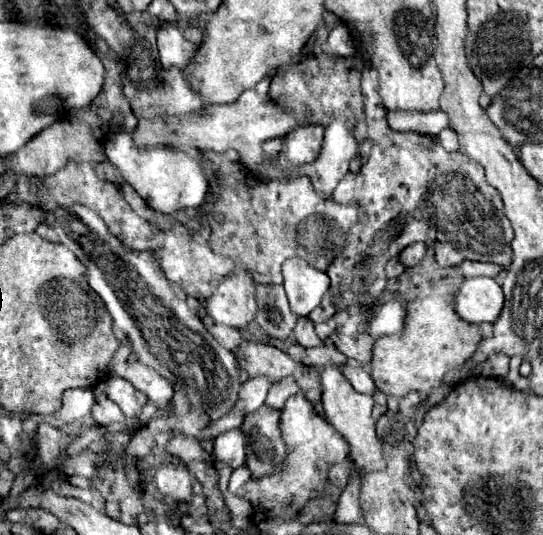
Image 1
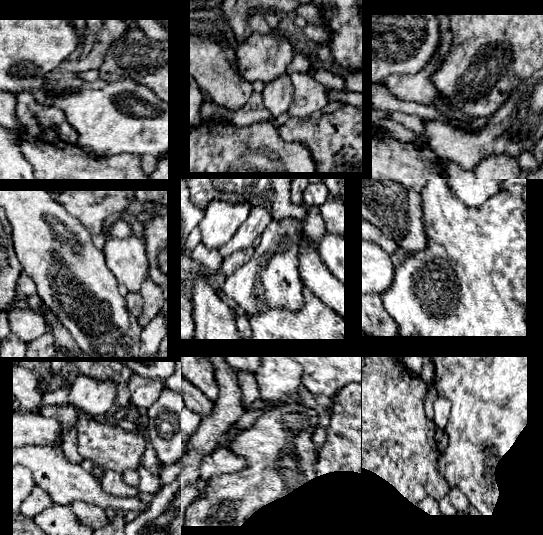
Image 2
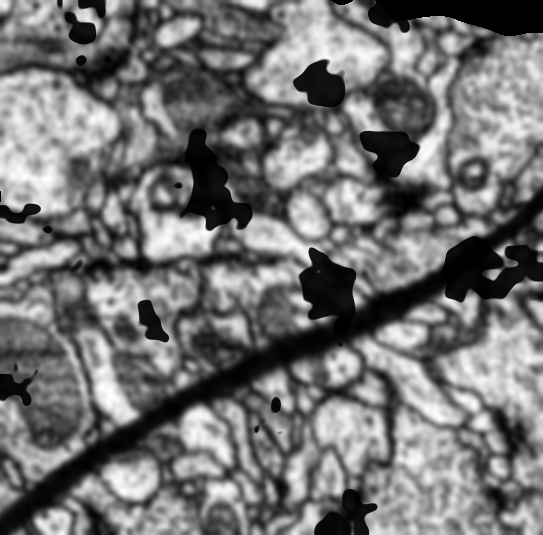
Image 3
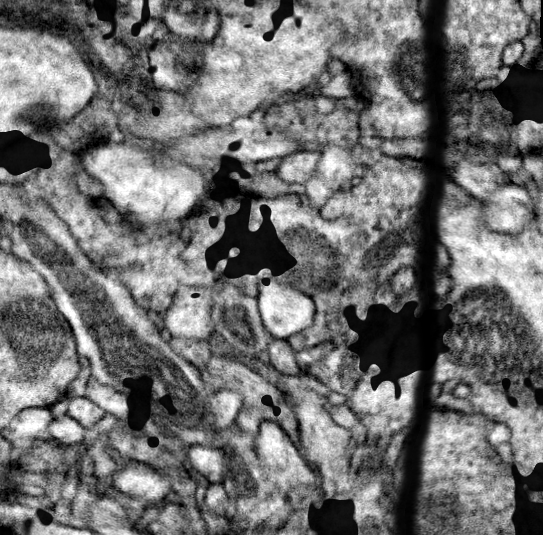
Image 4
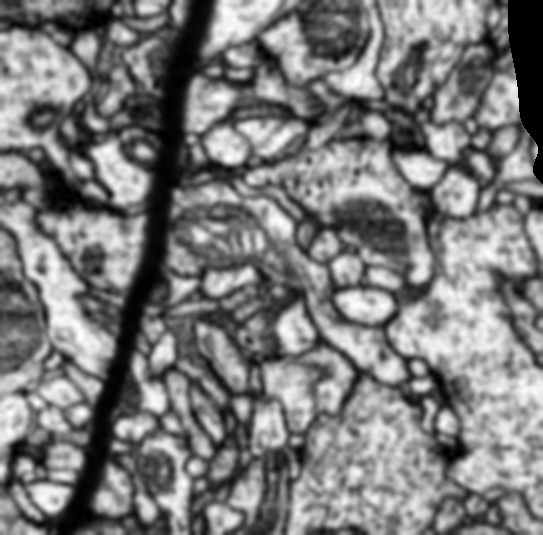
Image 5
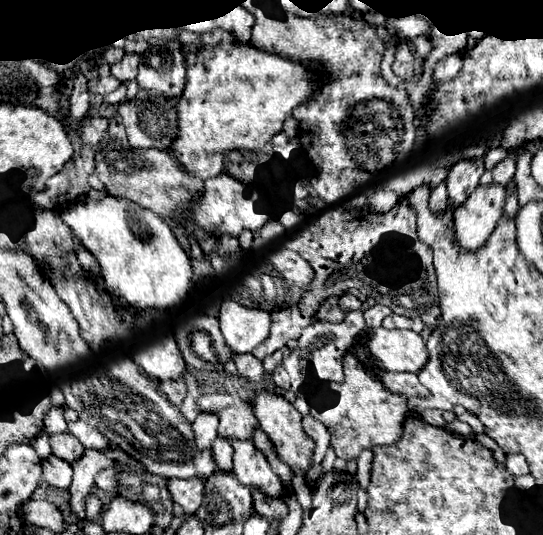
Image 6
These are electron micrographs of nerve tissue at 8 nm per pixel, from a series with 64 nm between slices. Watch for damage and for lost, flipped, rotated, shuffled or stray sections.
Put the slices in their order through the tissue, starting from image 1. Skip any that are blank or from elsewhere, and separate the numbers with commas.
1, 4, 6, 2, 5, 3

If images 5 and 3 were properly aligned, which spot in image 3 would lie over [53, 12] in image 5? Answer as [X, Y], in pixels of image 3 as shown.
[69, 54]

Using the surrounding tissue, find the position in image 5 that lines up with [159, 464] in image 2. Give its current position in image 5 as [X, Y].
[152, 505]

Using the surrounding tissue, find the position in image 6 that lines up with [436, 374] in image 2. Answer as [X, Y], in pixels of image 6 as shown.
[492, 432]

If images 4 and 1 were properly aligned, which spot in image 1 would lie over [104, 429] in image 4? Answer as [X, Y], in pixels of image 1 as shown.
[144, 418]

